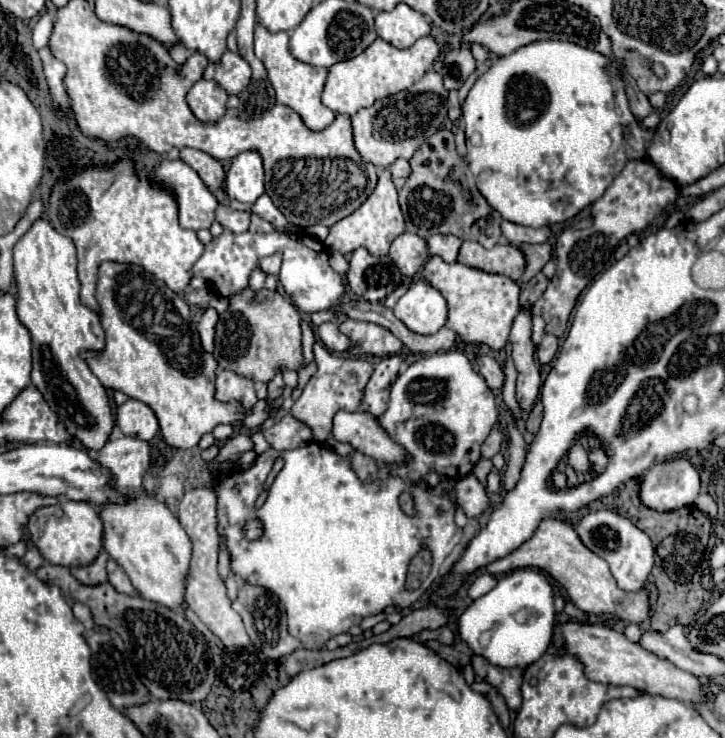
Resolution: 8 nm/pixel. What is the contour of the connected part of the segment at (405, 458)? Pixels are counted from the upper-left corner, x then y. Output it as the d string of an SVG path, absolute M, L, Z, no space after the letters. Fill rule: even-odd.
M338 412L334 416L332 436L338 442L348 442L362 454L386 464L408 464L410 454L396 444L378 420L368 412Z

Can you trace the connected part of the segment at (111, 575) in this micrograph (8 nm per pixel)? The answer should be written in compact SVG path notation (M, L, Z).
M110 558L108 560L108 582L118 590L118 592L122 592L122 594L136 594L136 590L134 590L134 586L130 584L130 580L128 580L128 576L122 572L122 568Z

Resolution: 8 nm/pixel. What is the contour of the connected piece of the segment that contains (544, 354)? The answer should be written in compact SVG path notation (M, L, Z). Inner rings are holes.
M544 334L542 342L536 348L536 356L538 356L540 364L548 364L554 358L556 350L558 350L558 338L554 334Z

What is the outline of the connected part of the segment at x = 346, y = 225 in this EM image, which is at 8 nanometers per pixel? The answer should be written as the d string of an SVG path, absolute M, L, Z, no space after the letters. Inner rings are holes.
M380 170L374 192L358 210L354 210L350 216L342 218L338 224L330 228L330 234L324 240L324 246L328 250L338 250L340 254L350 254L356 248L364 246L372 256L386 256L392 240L402 232L404 232L404 216L398 206L398 192L390 180L390 172Z

